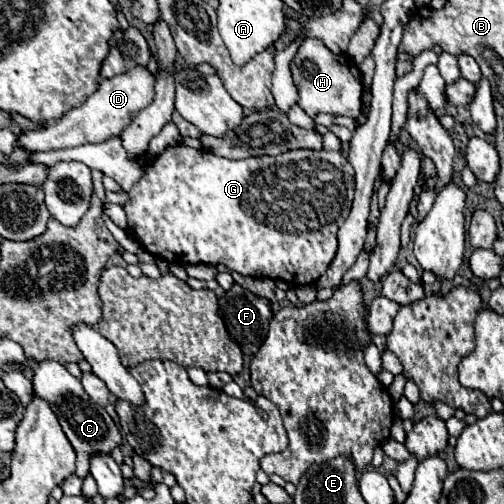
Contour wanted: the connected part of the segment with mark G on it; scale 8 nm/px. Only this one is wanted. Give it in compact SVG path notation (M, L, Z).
M178 144L168 148L166 152L158 154L146 168L144 176L128 190L128 202L124 204L124 212L128 218L126 232L152 256L166 260L168 264L188 266L188 264L224 264L232 272L238 272L242 276L256 276L256 278L274 278L284 280L290 286L306 286L316 284L318 278L328 270L328 264L332 264L332 256L336 256L336 232L340 230L340 224L348 218L352 196L354 196L354 176L352 166L342 156L342 152L326 152L326 150L288 150L284 154L274 156L260 156L260 158L244 158L244 160L226 160L220 156L214 156L208 150L194 150L186 144Z

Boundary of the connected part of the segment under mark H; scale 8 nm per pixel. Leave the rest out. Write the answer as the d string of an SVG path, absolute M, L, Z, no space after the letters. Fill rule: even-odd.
M306 38L294 60L290 62L292 78L298 88L298 106L308 114L316 116L320 112L340 114L348 118L358 118L362 114L362 80L356 64L346 54L332 54L320 40Z

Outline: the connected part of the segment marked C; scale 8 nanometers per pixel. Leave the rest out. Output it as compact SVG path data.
M56 360L38 362L34 366L32 384L34 384L34 394L40 396L42 400L46 400L50 404L52 412L56 412L64 434L68 436L70 444L74 446L74 450L78 454L74 474L84 480L88 476L88 452L110 452L114 446L120 446L122 438L120 438L118 426L114 424L114 420L108 416L108 412L102 406L92 404L90 396L84 392L82 384L80 384L80 380L76 376L72 376L66 370L66 366Z

